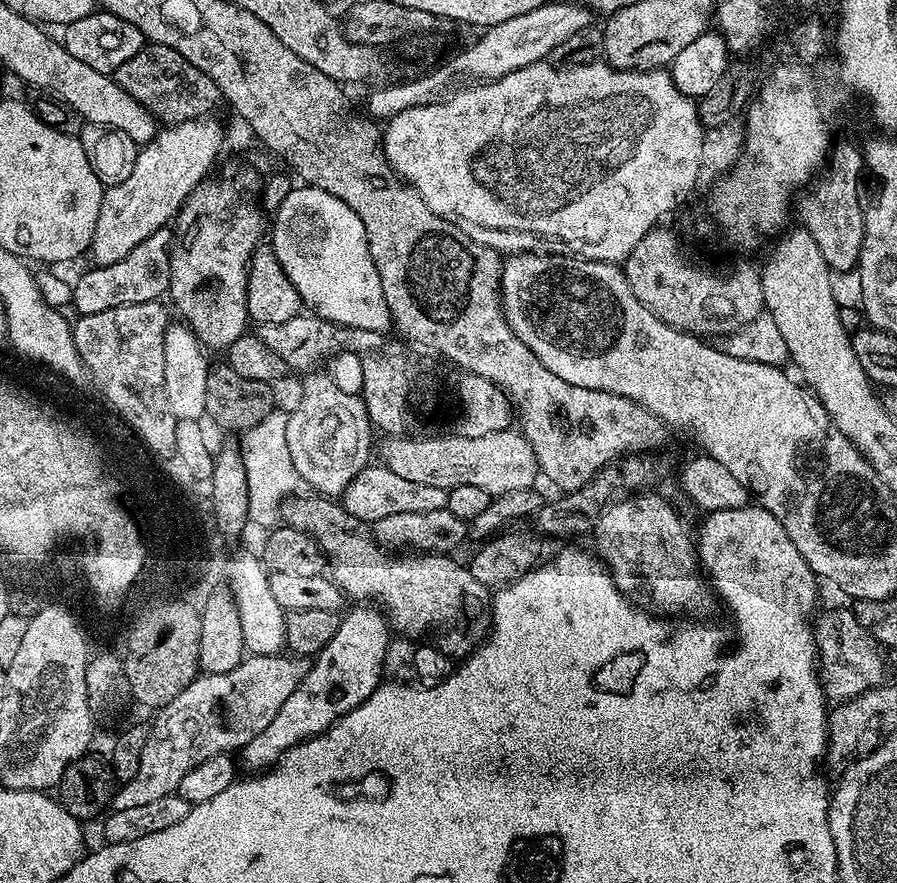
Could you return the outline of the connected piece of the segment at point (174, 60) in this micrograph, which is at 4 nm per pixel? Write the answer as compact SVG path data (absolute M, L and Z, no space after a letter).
M145 43L134 58L118 66L114 79L122 90L138 98L138 102L142 102L142 106L146 106L146 110L164 126L211 117L215 113L212 111L222 104L219 86L209 76L202 74L194 62L186 62L178 50L170 50L170 46Z

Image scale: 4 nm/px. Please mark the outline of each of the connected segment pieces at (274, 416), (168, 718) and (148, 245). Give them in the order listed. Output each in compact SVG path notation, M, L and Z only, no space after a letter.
M274 410L266 418L262 418L258 426L243 433L241 440L244 441L239 441L238 447L246 466L248 514L253 525L255 523L275 525L278 520L278 509L299 489L296 487L301 487L300 475L297 474L294 462L290 458L290 446L286 446L287 425L288 416L280 413L280 410Z
M292 654L279 656L245 655L240 664L228 673L210 673L197 675L195 680L174 698L165 708L155 713L156 721L151 721L146 747L142 750L142 762L138 762L138 774L130 778L123 786L115 789L111 807L115 810L130 810L133 806L146 806L149 802L158 802L158 798L173 795L179 789L182 778L202 762L215 756L235 753L242 750L282 710L286 698L298 690L298 686L308 674L309 661Z
M165 226L150 234L150 238L138 242L138 246L134 246L126 258L113 264L89 267L89 272L82 273L72 288L72 304L77 308L77 313L80 316L102 314L102 310L114 310L114 306L160 300L168 292L173 239L173 229Z

